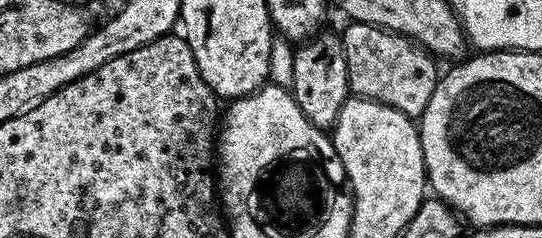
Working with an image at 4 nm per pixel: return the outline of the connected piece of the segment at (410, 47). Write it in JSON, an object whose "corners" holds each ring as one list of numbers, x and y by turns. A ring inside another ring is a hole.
{"corners":[[350,21,345,25,346,32,341,32,340,38,348,65,351,92,363,99,375,99,378,103,388,105,409,119,421,120,440,78,440,70,434,64,437,63,435,56,414,40,373,27,371,23]]}

